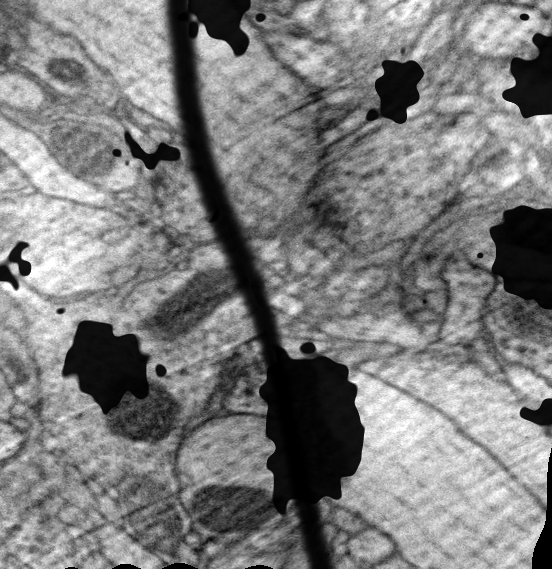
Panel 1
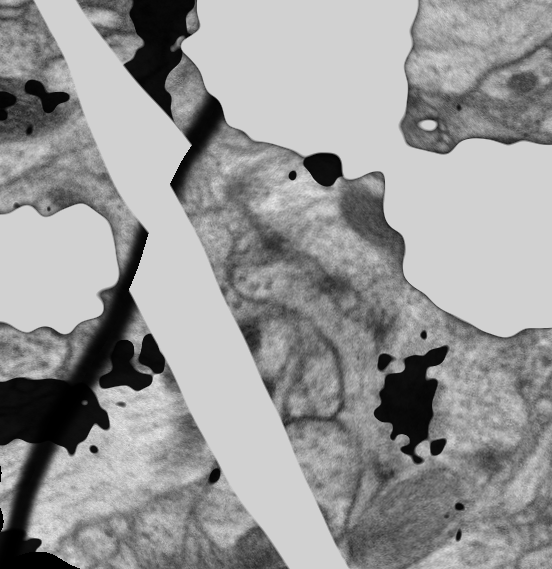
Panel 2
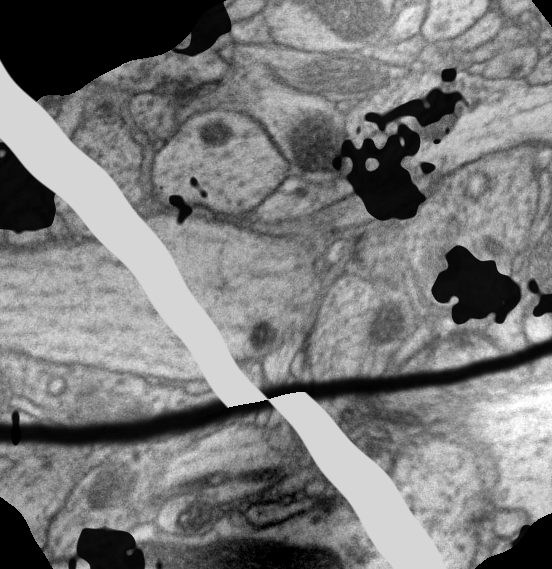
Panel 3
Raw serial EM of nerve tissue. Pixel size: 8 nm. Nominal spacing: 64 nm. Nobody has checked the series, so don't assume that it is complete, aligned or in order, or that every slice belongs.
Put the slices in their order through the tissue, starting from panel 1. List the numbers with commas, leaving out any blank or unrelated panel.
1, 2, 3

